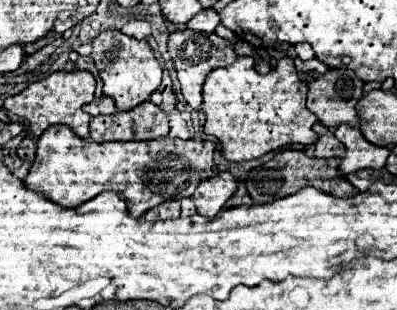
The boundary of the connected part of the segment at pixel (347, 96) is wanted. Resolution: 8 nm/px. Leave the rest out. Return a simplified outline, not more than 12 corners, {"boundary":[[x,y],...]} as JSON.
{"boundary":[[350,68],[308,80],[308,110],[328,126],[358,126],[364,82]]}

